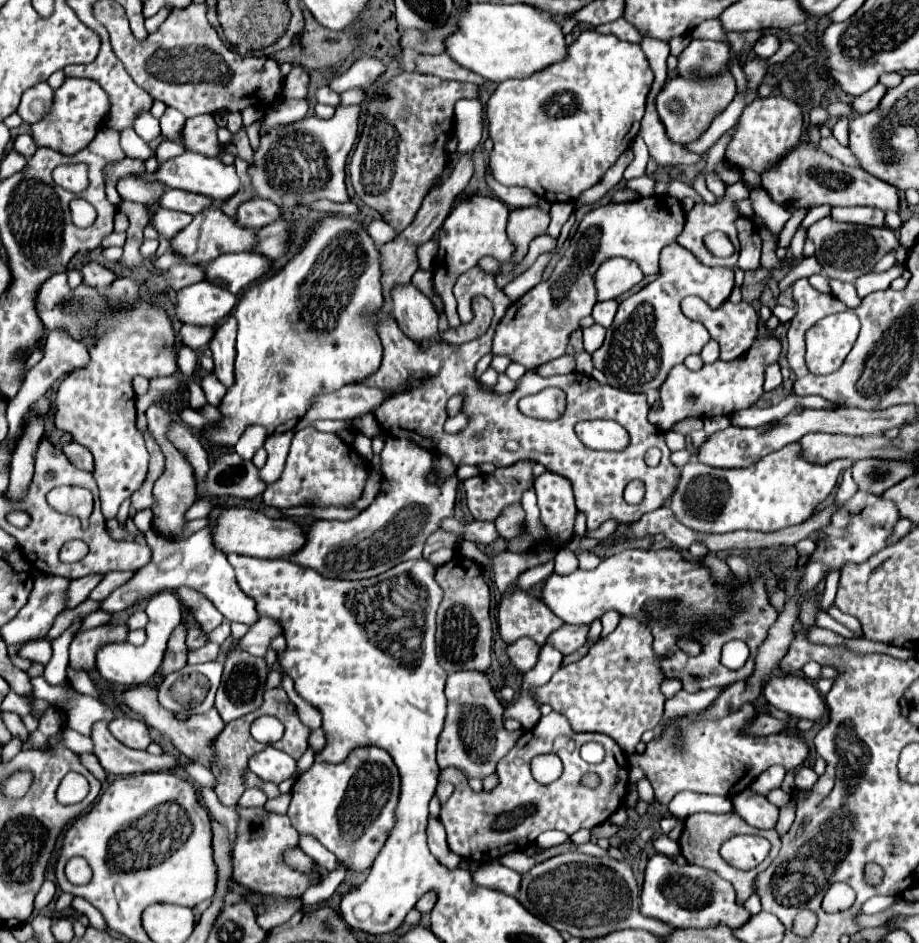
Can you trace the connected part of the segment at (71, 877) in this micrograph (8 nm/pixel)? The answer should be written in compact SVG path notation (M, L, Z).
M82 857L71 858L65 867L65 874L68 880L75 885L86 884L92 878L92 870Z

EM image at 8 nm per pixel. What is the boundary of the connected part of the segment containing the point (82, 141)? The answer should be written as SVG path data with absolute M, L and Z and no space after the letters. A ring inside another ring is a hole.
M67 78L59 90L55 90L55 102L49 116L45 116L41 122L31 124L33 138L37 146L49 146L65 156L75 156L97 134L97 126L103 122L105 112L109 110L109 98L101 90L101 86L93 84L91 80L79 80L79 78Z

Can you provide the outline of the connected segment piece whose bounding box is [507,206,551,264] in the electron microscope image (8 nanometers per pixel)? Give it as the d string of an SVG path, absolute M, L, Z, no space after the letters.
M531 206L531 208L519 208L513 210L509 214L509 224L507 224L507 236L515 246L515 256L513 256L513 264L521 262L521 258L527 254L527 246L529 242L547 232L549 226L549 212L541 210L539 206Z

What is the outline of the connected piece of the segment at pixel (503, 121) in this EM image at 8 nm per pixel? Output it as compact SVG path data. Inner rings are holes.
M581 32L581 36L569 46L569 52L567 52L567 56L563 60L553 62L551 66L543 68L541 72L535 72L533 76L503 80L497 86L497 90L491 94L491 98L487 102L487 124L489 124L487 132L489 132L491 140L493 140L493 150L489 152L489 172L491 172L491 176L503 186L525 186L531 192L535 192L541 200L547 200L547 202L569 202L569 200L575 200L575 196L579 196L583 190L587 190L593 184L597 184L601 180L601 176L615 164L615 160L635 140L635 136L639 132L639 124L641 124L643 112L645 112L645 98L647 98L650 91L653 79L653 72L639 44L623 42L623 40L617 40L615 36L605 36L605 34L599 34L599 32Z

